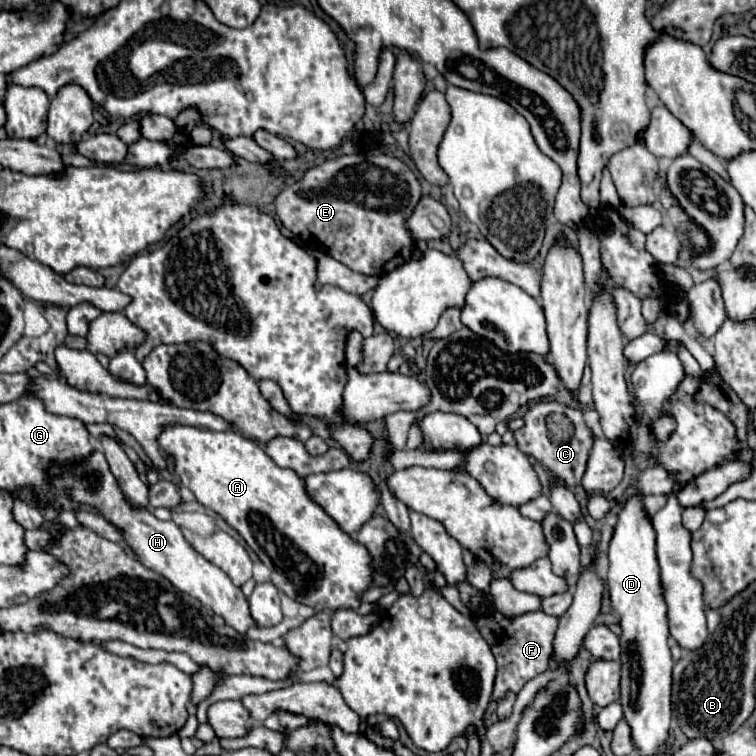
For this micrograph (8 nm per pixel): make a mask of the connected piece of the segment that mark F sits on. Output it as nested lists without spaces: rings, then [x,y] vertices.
[[[458,584],[458,592],[462,598],[462,604],[474,614],[476,628],[480,630],[484,640],[490,644],[492,654],[498,662],[498,674],[496,674],[496,684],[494,684],[494,694],[492,694],[494,700],[500,700],[508,690],[520,692],[528,680],[548,670],[552,662],[552,642],[554,642],[554,634],[558,628],[556,616],[536,610],[536,612],[526,612],[514,618],[508,618],[500,614],[498,610],[484,606],[486,594],[474,588],[472,584]]]

